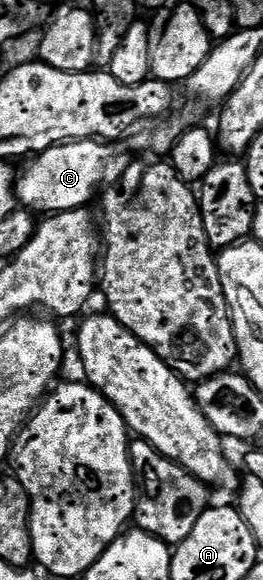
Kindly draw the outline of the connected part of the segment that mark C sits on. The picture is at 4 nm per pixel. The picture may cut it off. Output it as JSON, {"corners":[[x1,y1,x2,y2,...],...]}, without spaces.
{"corners":[[78,138,75,142,60,142,36,155,30,161,33,163,16,175,18,203,33,212,42,210,45,216,88,207,109,166,109,150,105,146,108,145,104,141,95,138]]}

